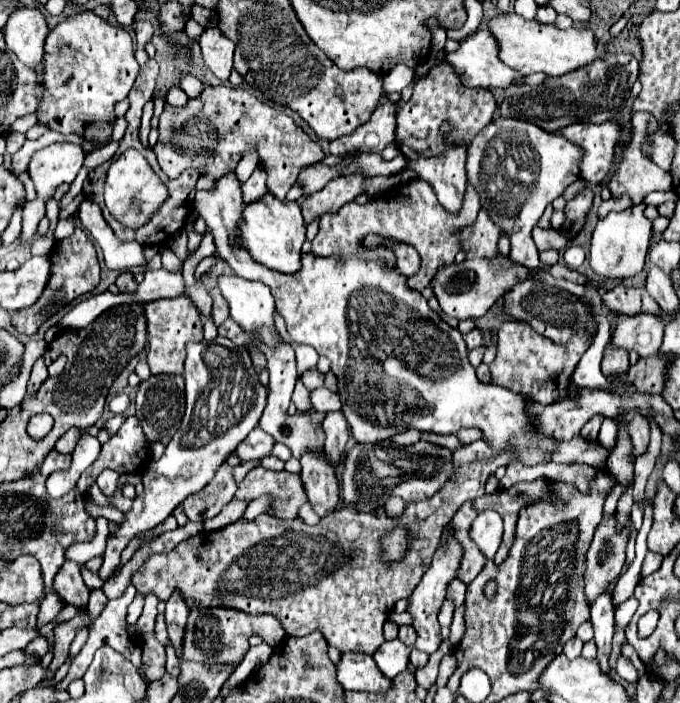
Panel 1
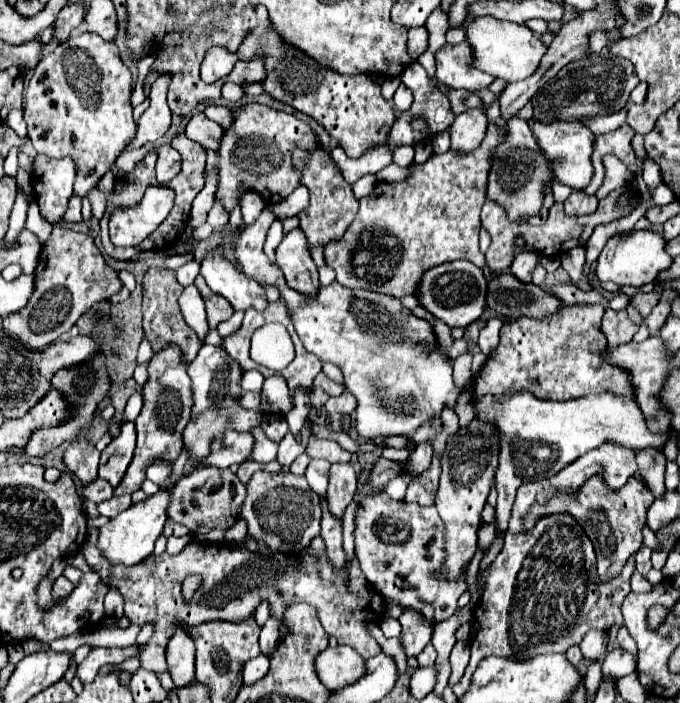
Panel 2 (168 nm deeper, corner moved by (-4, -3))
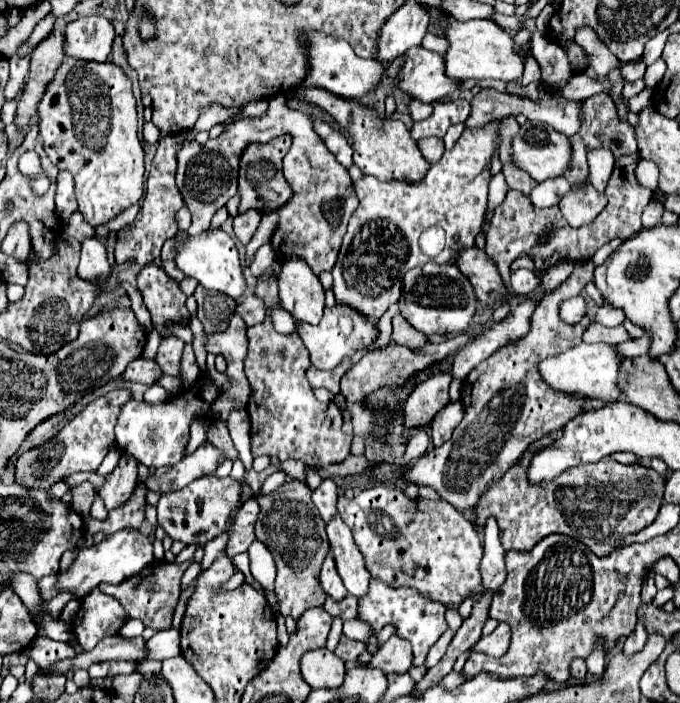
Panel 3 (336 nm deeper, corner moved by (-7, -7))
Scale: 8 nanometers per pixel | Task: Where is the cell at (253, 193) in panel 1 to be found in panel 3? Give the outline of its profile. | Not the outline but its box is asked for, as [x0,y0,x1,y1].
[234,210,262,246]

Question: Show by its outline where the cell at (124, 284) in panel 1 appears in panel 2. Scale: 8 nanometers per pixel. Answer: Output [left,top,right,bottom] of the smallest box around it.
[3,226,123,348]

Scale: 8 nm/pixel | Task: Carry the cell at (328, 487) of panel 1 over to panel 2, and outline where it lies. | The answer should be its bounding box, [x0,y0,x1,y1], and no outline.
[321,498,345,570]

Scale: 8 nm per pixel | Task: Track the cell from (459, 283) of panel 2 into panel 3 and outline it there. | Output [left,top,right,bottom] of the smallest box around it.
[398,262,476,334]

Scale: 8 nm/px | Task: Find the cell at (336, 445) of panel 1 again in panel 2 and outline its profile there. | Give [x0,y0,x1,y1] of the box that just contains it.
[327,462,357,518]

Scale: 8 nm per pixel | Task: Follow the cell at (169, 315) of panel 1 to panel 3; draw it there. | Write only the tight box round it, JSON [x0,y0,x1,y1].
[138,264,190,336]

